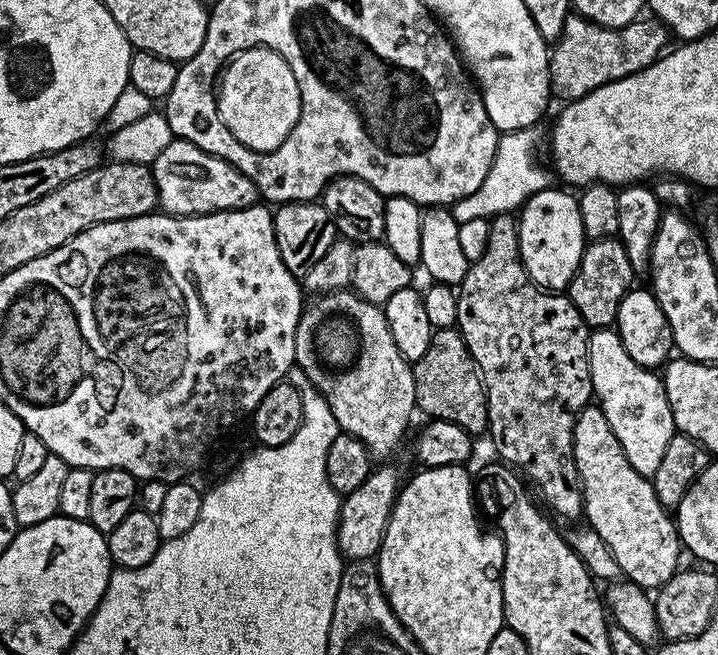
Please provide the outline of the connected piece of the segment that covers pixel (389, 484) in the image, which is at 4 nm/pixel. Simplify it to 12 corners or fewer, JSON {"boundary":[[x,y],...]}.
{"boundary":[[377,467],[343,497],[336,547],[345,561],[379,553],[401,484]]}

